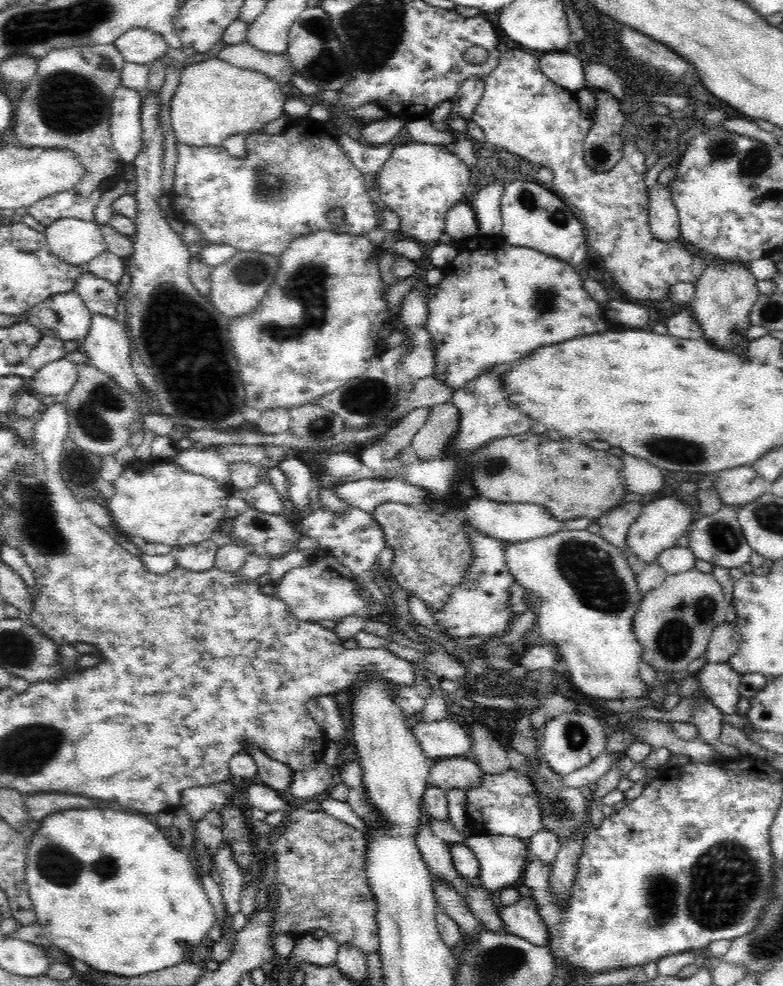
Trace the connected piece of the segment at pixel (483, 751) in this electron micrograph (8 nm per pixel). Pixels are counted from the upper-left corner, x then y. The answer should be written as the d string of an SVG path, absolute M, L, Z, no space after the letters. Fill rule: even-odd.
M474 723L467 730L472 739L470 756L485 774L504 774L506 770L528 772L528 757L509 748L507 752L485 725Z

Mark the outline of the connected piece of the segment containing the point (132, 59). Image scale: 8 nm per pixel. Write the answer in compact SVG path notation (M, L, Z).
M147 29L124 32L113 43L127 63L150 64L168 52L169 44L160 33Z

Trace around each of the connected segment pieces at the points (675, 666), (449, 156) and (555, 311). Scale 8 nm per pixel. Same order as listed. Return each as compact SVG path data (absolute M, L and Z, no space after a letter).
M694 568L667 575L660 586L642 594L633 618L633 633L642 647L641 662L653 666L662 680L673 679L673 672L687 672L690 662L707 652L714 628L727 622L729 605L712 573Z
M408 142L391 152L374 184L378 201L387 205L401 220L396 235L412 238L427 248L436 245L444 234L447 212L471 188L468 166L446 144Z
M478 234L470 239L464 239L456 243L459 247L456 258L453 258L446 266L443 266L443 279L436 285L428 288L426 296L428 299L428 318L425 320L426 328L431 334L431 342L435 348L436 368L433 376L438 382L446 384L452 391L461 390L465 384L472 383L478 376L492 373L497 366L505 366L514 360L521 359L530 351L544 346L544 344L556 344L584 336L606 331L606 317L604 316L603 303L598 302L584 289L584 280L580 273L576 272L576 267L556 257L545 255L543 252L533 248L514 246L506 243L501 235Z

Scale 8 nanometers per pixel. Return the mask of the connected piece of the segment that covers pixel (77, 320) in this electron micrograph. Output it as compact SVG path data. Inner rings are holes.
M74 290L55 294L48 300L36 304L28 314L28 322L42 328L42 332L48 336L62 340L77 340L86 338L92 324L92 314L84 299ZM44 310L50 310L56 316L54 328L42 327L40 312Z

